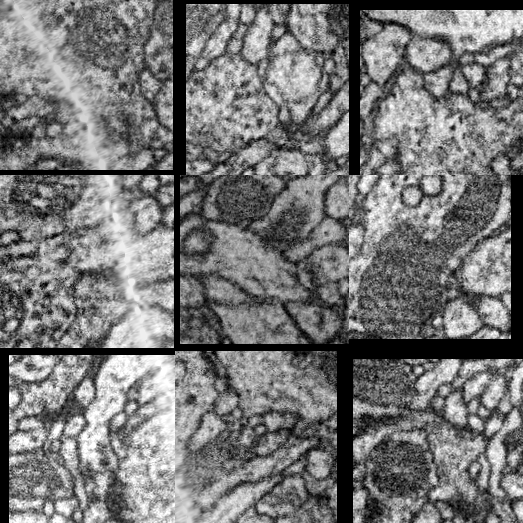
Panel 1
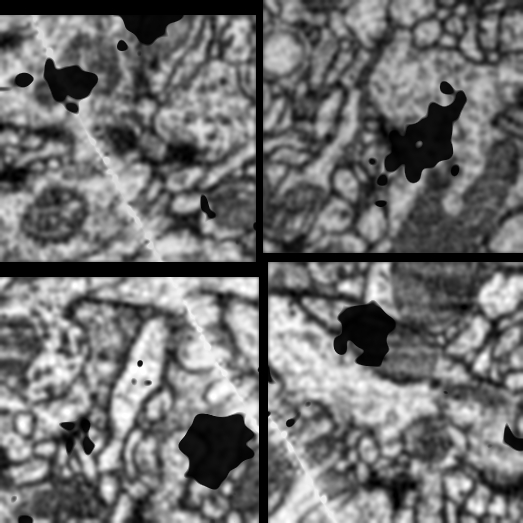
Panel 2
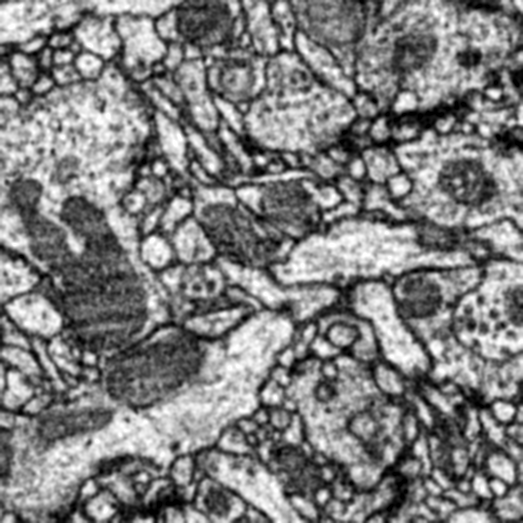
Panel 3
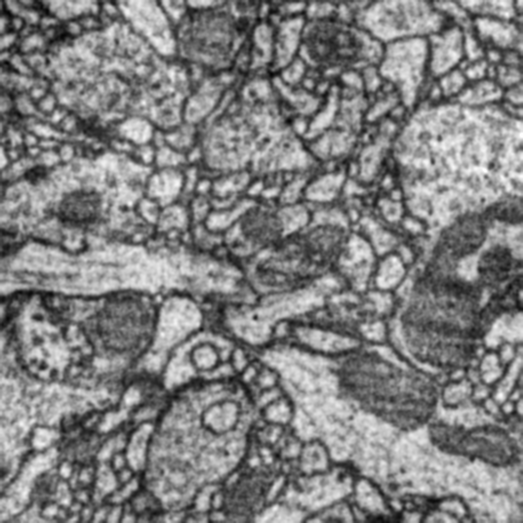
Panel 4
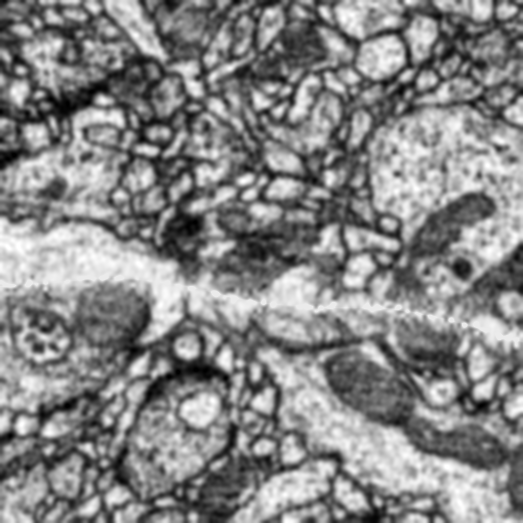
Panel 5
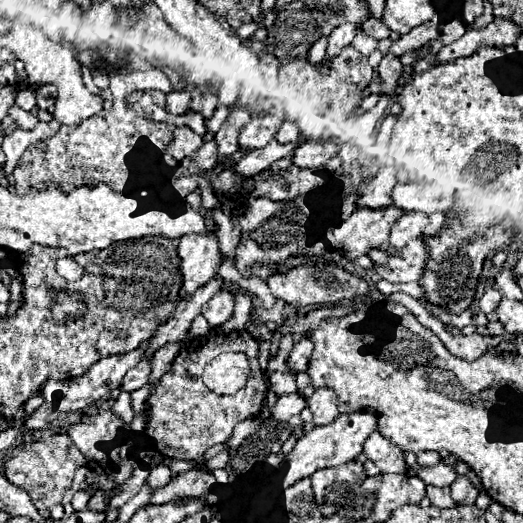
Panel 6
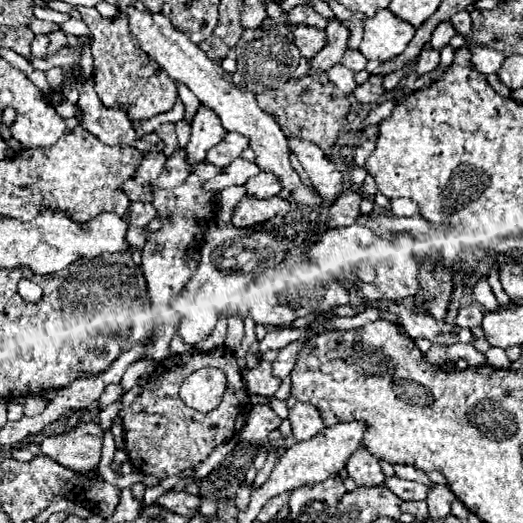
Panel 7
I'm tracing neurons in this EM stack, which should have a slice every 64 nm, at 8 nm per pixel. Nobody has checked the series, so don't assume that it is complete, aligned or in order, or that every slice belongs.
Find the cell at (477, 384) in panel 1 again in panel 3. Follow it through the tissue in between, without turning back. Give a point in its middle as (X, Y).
(17, 358)

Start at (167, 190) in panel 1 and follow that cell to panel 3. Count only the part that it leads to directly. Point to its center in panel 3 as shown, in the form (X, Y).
(325, 196)

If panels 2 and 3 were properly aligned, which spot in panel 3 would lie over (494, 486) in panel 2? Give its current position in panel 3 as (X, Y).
(62, 516)

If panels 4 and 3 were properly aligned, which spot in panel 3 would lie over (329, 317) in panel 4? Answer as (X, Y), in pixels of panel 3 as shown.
(214, 294)

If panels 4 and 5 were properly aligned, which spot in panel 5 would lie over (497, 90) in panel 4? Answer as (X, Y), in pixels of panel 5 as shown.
(471, 92)

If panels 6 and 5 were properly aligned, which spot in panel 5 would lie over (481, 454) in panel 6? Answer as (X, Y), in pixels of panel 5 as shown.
(450, 498)

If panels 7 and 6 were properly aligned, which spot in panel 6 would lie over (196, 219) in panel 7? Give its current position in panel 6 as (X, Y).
(236, 196)

